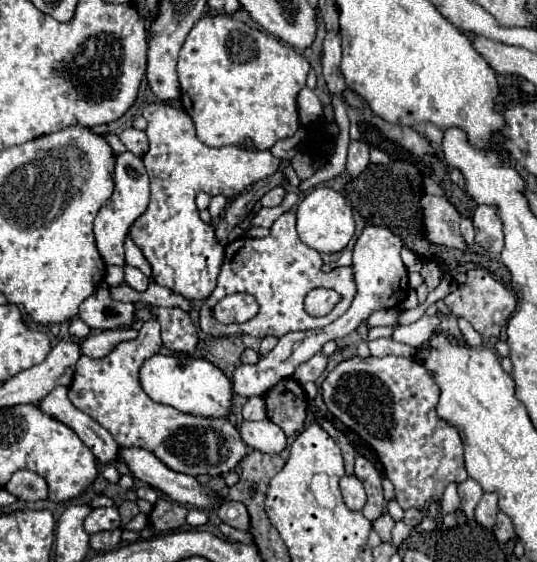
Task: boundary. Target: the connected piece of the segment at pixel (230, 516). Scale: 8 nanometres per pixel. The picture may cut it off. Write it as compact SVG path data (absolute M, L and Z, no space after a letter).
M223 501L217 507L217 515L221 517L223 523L229 523L231 527L237 529L249 529L249 513L247 507L239 501Z

